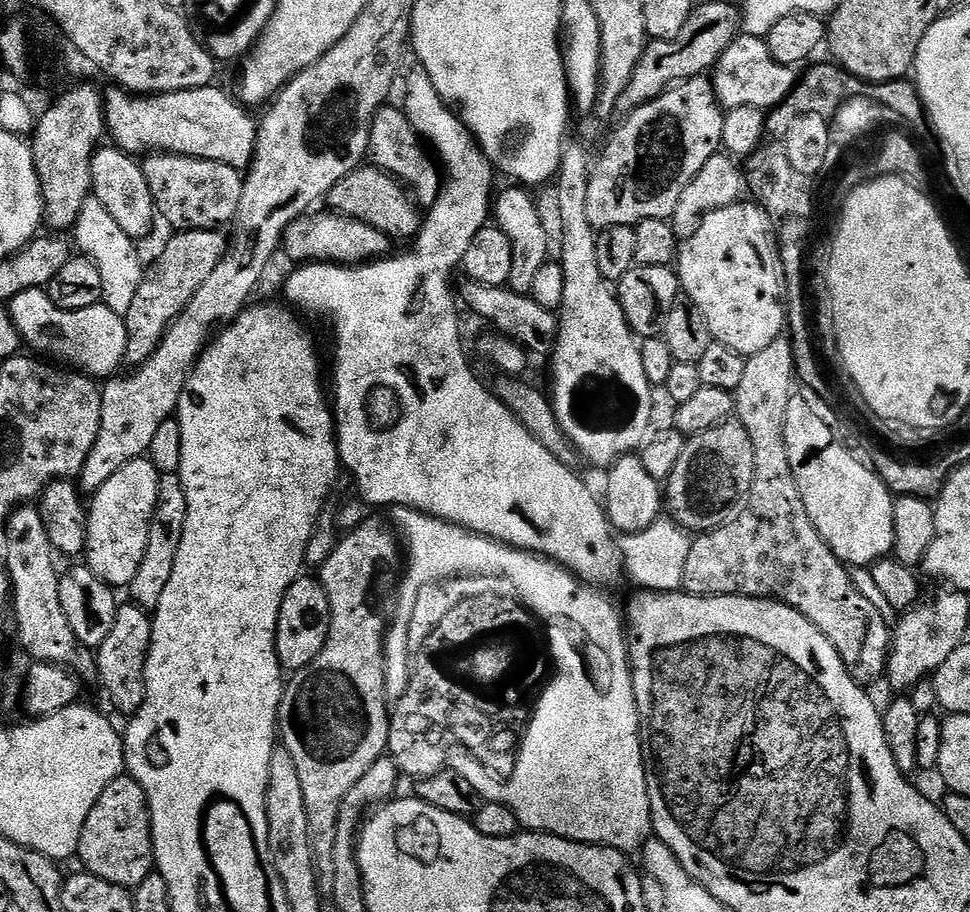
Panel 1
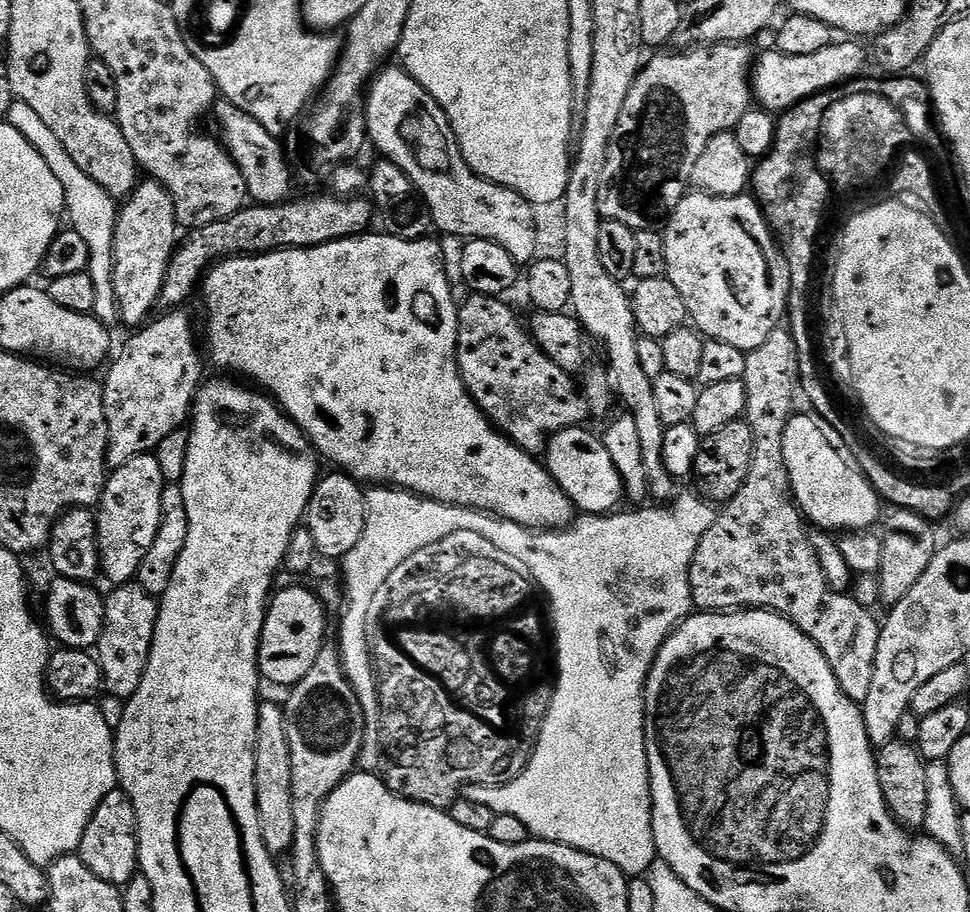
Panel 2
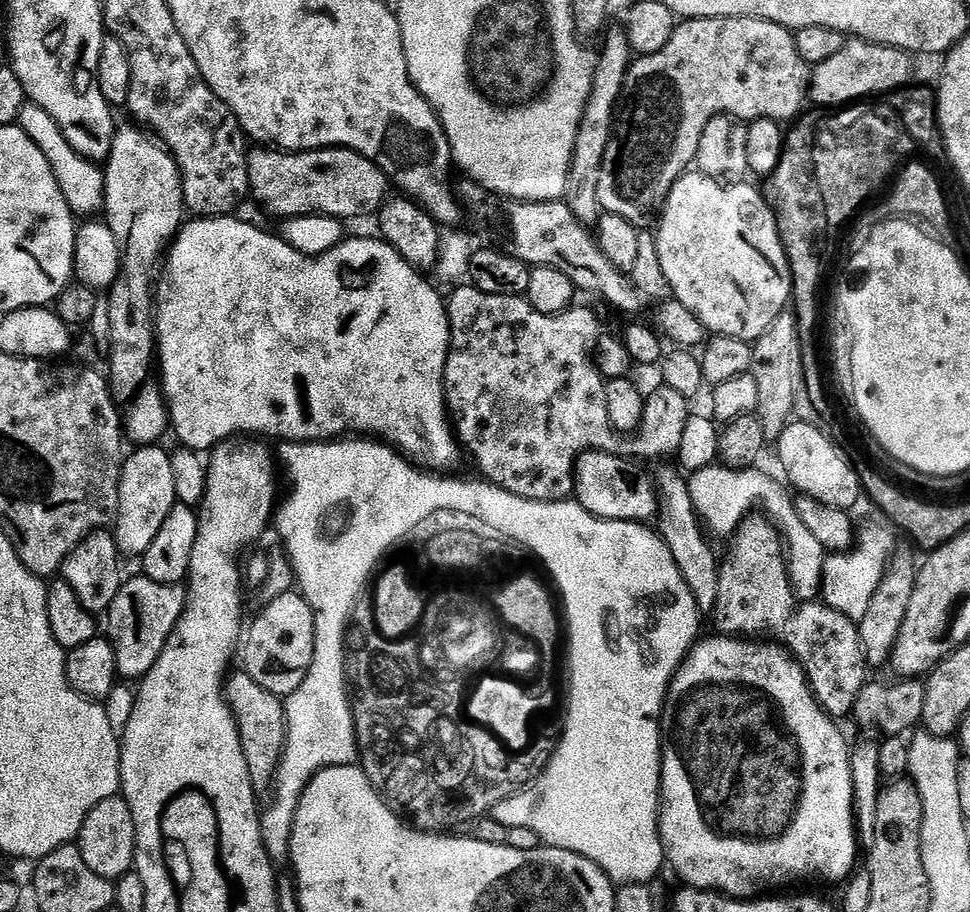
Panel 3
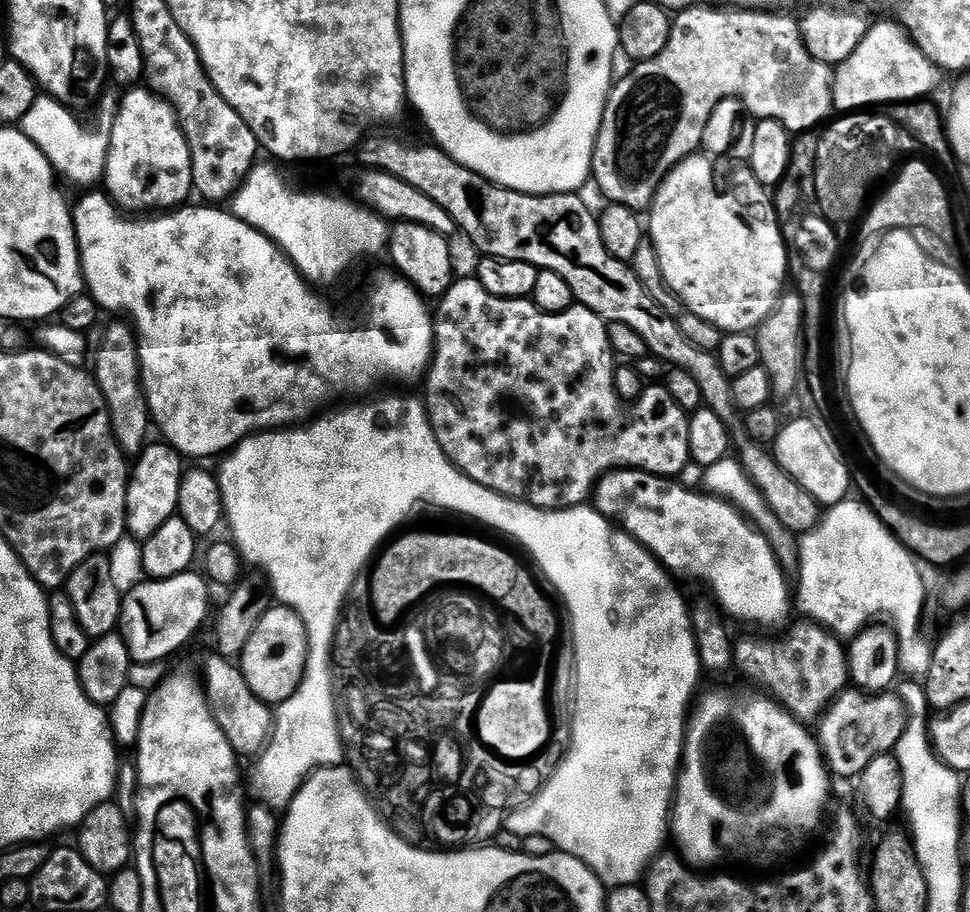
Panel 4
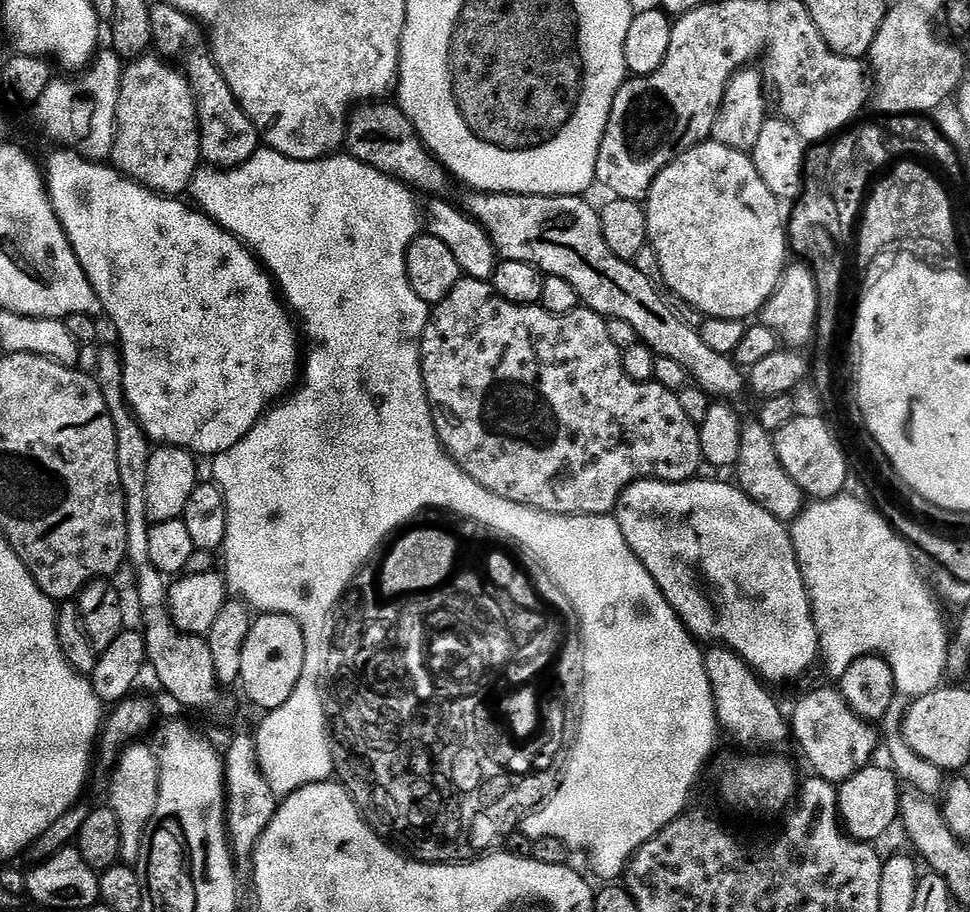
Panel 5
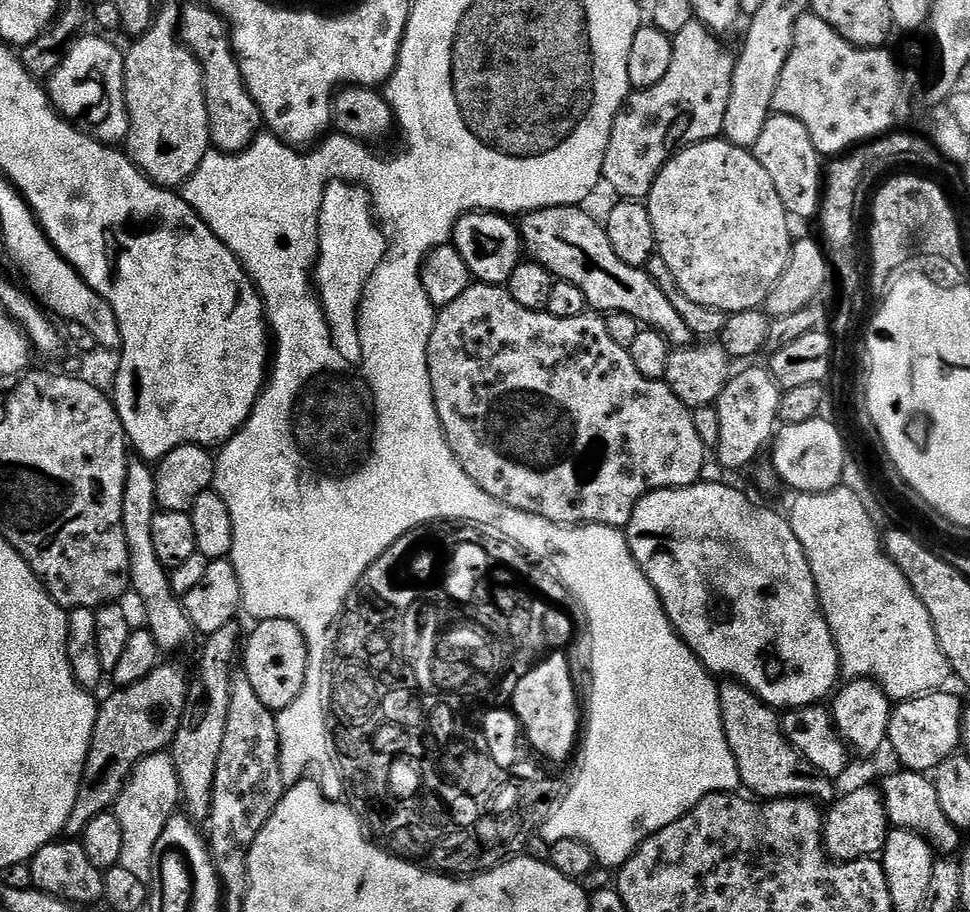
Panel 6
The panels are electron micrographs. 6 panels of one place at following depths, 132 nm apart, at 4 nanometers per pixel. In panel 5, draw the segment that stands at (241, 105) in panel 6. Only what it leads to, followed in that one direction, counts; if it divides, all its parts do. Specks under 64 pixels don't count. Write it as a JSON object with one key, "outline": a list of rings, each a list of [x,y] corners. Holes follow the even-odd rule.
{"outline":[[[167,2],[153,3],[149,16],[155,51],[169,61],[181,60],[184,63],[183,71],[196,98],[196,121],[200,124],[200,155],[203,163],[217,170],[231,170],[251,160],[262,147],[260,134],[241,110],[226,78],[222,78],[212,59],[205,29],[191,16]]]}

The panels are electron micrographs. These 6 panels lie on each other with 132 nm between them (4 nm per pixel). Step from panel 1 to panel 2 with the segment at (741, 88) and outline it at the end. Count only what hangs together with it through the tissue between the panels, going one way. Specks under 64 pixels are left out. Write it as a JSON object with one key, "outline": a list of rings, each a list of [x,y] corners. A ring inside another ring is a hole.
{"outline":[[[852,40],[833,42],[825,50],[818,50],[816,54],[786,55],[779,50],[764,53],[755,63],[752,72],[753,95],[759,105],[773,114],[782,114],[794,105],[819,92],[825,92],[840,83],[862,77],[872,63],[871,53],[868,53]]]}

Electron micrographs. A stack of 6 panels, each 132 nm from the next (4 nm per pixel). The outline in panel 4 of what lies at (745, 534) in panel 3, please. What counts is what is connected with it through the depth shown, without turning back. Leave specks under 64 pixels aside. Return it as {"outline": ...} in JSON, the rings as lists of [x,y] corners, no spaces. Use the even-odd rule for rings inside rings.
{"outline":[[[803,623],[794,625],[781,640],[737,639],[734,644],[735,667],[740,667],[754,683],[761,684],[756,686],[769,688],[764,690],[800,718],[823,713],[850,684],[845,641],[821,624]]]}

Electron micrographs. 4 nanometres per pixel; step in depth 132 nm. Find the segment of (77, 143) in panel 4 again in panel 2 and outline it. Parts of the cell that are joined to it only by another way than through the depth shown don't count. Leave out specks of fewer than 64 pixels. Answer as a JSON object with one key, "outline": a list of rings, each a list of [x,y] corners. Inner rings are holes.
{"outline":[[[23,102],[13,103],[12,109],[8,112],[7,123],[15,126],[26,138],[26,142],[30,142],[30,146],[34,146],[34,150],[38,150],[38,154],[42,154],[46,166],[50,166],[50,170],[54,170],[54,178],[58,178],[58,182],[62,182],[67,223],[72,223],[69,224],[71,231],[76,232],[78,238],[82,238],[82,242],[86,242],[86,246],[90,250],[87,272],[90,274],[90,278],[94,278],[94,290],[98,293],[94,315],[103,324],[115,325],[114,322],[117,323],[118,320],[118,309],[112,281],[112,259],[116,241],[117,197],[102,190],[102,186],[98,186],[98,182],[94,182],[94,178],[90,178],[90,174],[86,174],[86,170],[82,170],[78,166],[78,162],[74,162],[74,158],[70,156],[66,146],[62,146],[58,134],[54,134],[54,130],[50,130],[50,126],[46,126],[46,122],[42,122],[38,110],[32,109],[29,104]]]}

